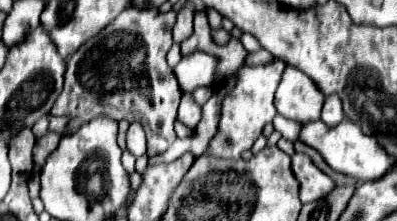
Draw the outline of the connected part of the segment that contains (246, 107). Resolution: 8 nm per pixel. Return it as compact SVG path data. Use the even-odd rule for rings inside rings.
M273 59L269 65L257 65L249 67L243 65L235 77L235 87L225 95L222 103L219 129L217 135L211 139L207 153L225 157L225 159L239 159L243 151L251 149L255 139L261 135L263 127L275 117L275 105L273 105L273 95L275 89L281 81L285 63L281 59Z

